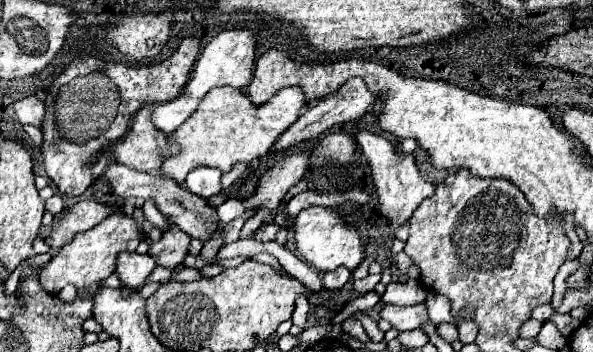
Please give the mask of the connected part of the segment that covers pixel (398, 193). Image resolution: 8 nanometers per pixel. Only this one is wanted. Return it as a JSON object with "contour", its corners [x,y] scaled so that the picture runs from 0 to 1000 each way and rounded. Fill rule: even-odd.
{"contour":[[[607,364],[600,381],[600,403],[621,455],[621,472],[624,472],[624,489],[631,506],[631,528],[634,528],[634,545],[641,563],[644,608],[658,619],[661,642],[678,636],[681,625],[688,625],[695,614],[695,602],[708,585],[708,574],[715,563],[732,551],[732,528],[708,494],[698,438],[678,432],[664,403],[651,398],[648,386],[627,381],[627,375]]]}

